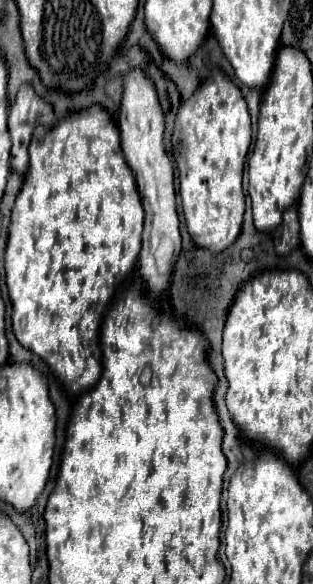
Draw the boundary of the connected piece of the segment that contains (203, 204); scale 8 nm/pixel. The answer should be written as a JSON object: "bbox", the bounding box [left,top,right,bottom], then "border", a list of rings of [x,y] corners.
{"bbox":[172,71,252,253],"border":[[[214,71],[178,109],[172,147],[180,169],[186,227],[198,247],[220,253],[240,235],[244,215],[242,171],[250,139],[252,131],[246,101],[240,89],[220,71]]]}

